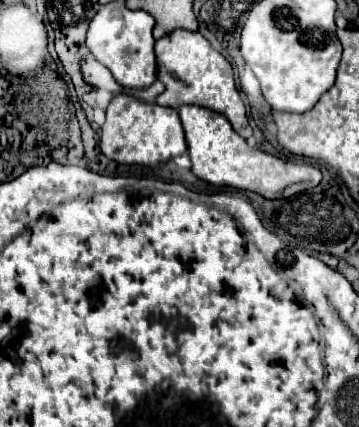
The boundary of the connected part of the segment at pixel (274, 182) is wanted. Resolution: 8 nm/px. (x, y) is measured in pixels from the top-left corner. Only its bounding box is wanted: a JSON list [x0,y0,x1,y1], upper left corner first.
[178,104,322,200]

